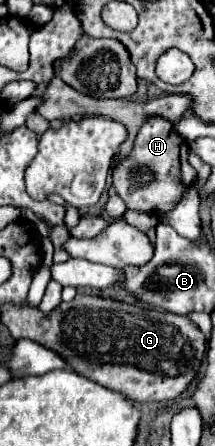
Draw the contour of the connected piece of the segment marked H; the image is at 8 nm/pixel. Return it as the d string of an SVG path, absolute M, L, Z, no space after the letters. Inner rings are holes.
M148 117L144 125L140 127L134 147L116 163L112 169L112 185L116 193L124 199L126 207L130 211L140 211L140 213L150 213L150 215L166 215L172 211L178 201L182 199L184 191L196 181L196 169L188 163L188 143L176 133L174 123L164 119L164 117ZM146 165L148 169L154 171L154 181L144 185L138 191L130 191L130 169Z

